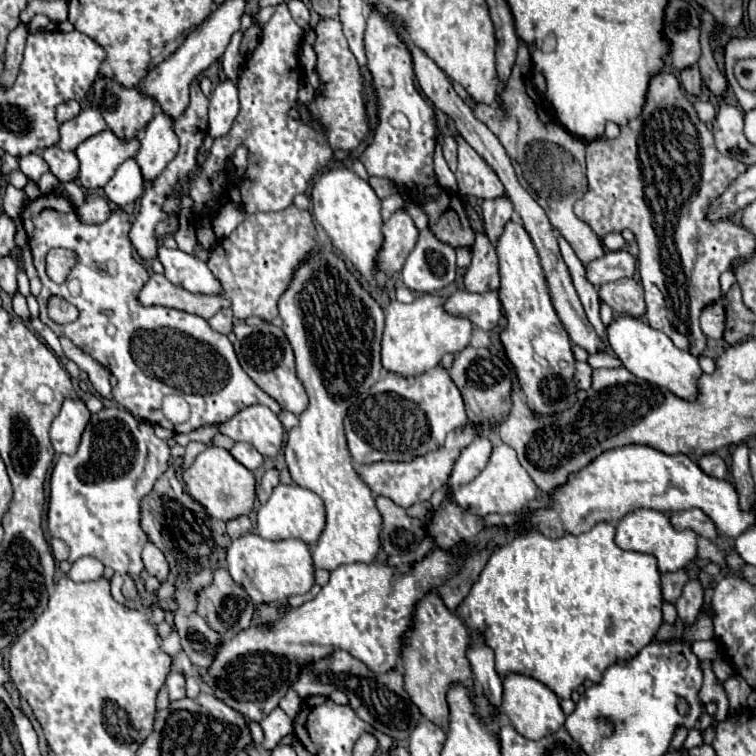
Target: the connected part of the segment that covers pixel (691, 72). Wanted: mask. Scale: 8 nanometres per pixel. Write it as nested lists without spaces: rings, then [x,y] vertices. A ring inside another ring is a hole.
[[[697,66],[683,68],[679,74],[679,80],[681,80],[681,86],[685,88],[687,94],[699,94],[701,92],[701,72]]]

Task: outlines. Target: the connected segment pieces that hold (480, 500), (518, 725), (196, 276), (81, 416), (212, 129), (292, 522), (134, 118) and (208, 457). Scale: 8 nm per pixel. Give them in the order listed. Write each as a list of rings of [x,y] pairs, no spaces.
[[[495,438],[493,452],[491,452],[491,458],[485,470],[473,482],[455,490],[453,498],[465,512],[475,514],[475,516],[485,516],[489,512],[511,514],[511,512],[519,512],[527,502],[531,502],[537,496],[537,490],[539,490],[537,484],[533,482],[533,478],[527,474],[527,470],[517,460],[517,452],[509,444]]]
[[[509,674],[507,678],[503,678],[503,708],[501,710],[509,718],[513,728],[529,740],[545,738],[557,732],[559,728],[563,728],[565,724],[565,714],[559,706],[559,698],[545,684],[521,674]]]
[[[159,246],[157,258],[165,266],[165,276],[173,284],[183,286],[189,292],[201,292],[201,294],[221,294],[223,292],[221,284],[215,280],[207,264],[195,258],[193,254]]]
[[[81,398],[65,400],[61,412],[51,424],[51,444],[57,456],[75,454],[87,422],[89,422],[89,410]]]
[[[227,80],[221,82],[209,100],[209,130],[207,134],[211,138],[221,138],[225,136],[231,126],[233,120],[237,118],[239,112],[239,98],[237,98],[237,86]]]
[[[279,484],[273,490],[273,494],[269,496],[267,504],[259,506],[257,528],[259,528],[259,536],[265,540],[279,542],[279,540],[297,538],[297,540],[305,542],[307,546],[315,546],[325,528],[325,504],[315,492],[311,492],[307,488]]]
[[[97,78],[93,84],[93,106],[103,112],[111,132],[131,140],[153,120],[155,100],[141,96],[139,88],[123,88],[109,78]]]
[[[207,446],[193,462],[191,468],[183,472],[183,480],[189,488],[189,494],[203,504],[203,508],[209,512],[209,516],[219,520],[233,520],[239,516],[249,516],[255,504],[255,478],[253,474],[237,464],[233,456],[225,448]]]

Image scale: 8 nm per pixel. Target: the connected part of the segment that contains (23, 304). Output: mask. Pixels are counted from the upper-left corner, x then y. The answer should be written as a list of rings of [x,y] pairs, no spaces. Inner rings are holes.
[[[17,292],[12,300],[13,310],[27,322],[29,320],[29,308],[27,308],[27,300]]]

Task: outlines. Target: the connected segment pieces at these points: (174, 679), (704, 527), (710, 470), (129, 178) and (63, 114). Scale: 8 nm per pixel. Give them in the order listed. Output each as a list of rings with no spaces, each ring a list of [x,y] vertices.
[[[171,670],[167,676],[169,700],[179,700],[185,696],[185,676],[179,670]]]
[[[691,508],[691,510],[683,510],[683,512],[673,512],[673,514],[669,514],[669,518],[671,518],[671,524],[677,530],[691,528],[699,536],[705,536],[705,538],[709,538],[713,542],[717,540],[717,530],[715,530],[713,520],[705,512],[701,512],[699,508]]]
[[[715,454],[703,456],[703,458],[699,460],[699,468],[701,468],[705,474],[713,476],[713,478],[725,478],[725,474],[727,474],[725,462],[723,462],[719,456],[715,456]]]
[[[133,158],[125,160],[103,190],[107,200],[121,208],[133,204],[143,194],[143,176],[137,162]]]
[[[69,100],[69,102],[63,102],[57,106],[57,122],[65,122],[65,120],[71,120],[79,114],[79,102],[77,100]]]

